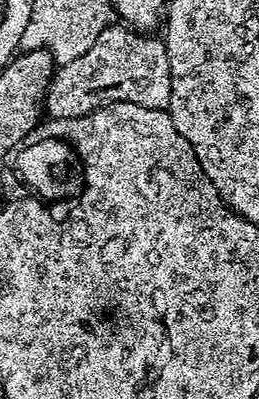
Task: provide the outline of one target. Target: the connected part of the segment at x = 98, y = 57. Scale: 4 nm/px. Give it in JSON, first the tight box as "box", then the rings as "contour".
{"box":[43,24,170,118],"contour":[[[113,24],[105,28],[102,36],[94,40],[90,52],[82,52],[78,60],[63,63],[55,71],[48,84],[48,94],[44,97],[43,109],[48,118],[77,118],[93,114],[103,106],[115,102],[138,104],[142,108],[167,110],[170,104],[170,56],[166,56],[163,37],[132,29],[131,26]]]}

